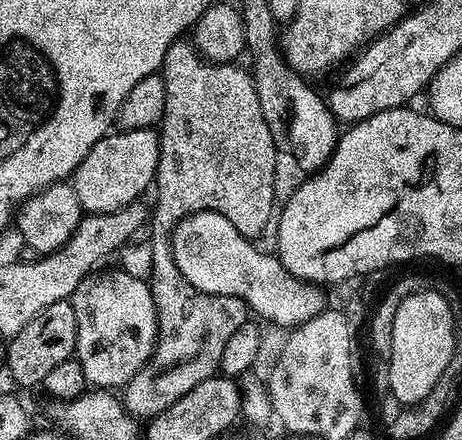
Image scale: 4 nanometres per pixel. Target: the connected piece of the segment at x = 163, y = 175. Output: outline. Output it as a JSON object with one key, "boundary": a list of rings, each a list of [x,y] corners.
{"boundary":[[[191,40],[175,41],[164,56],[162,76],[166,87],[166,111],[160,120],[160,162],[154,182],[156,209],[150,213],[150,244],[152,247],[152,298],[156,308],[156,347],[152,358],[130,379],[122,389],[124,408],[137,419],[157,417],[170,403],[178,403],[186,391],[194,391],[198,383],[207,377],[217,376],[222,353],[234,331],[249,320],[250,310],[240,297],[210,295],[198,291],[178,271],[172,250],[172,232],[182,218],[191,213],[221,213],[226,219],[235,221],[249,238],[256,236],[269,225],[274,217],[272,204],[276,201],[276,156],[278,150],[262,119],[262,103],[256,94],[256,84],[247,68],[239,69],[236,63],[219,65],[201,57]]]}

